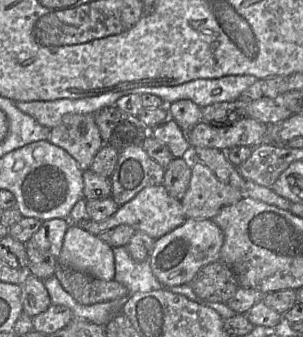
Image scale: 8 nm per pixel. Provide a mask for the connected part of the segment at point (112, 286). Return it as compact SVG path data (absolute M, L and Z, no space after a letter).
M60 263L55 269L54 276L59 280L64 290L82 305L126 299L129 295L128 289L115 279L98 279Z

